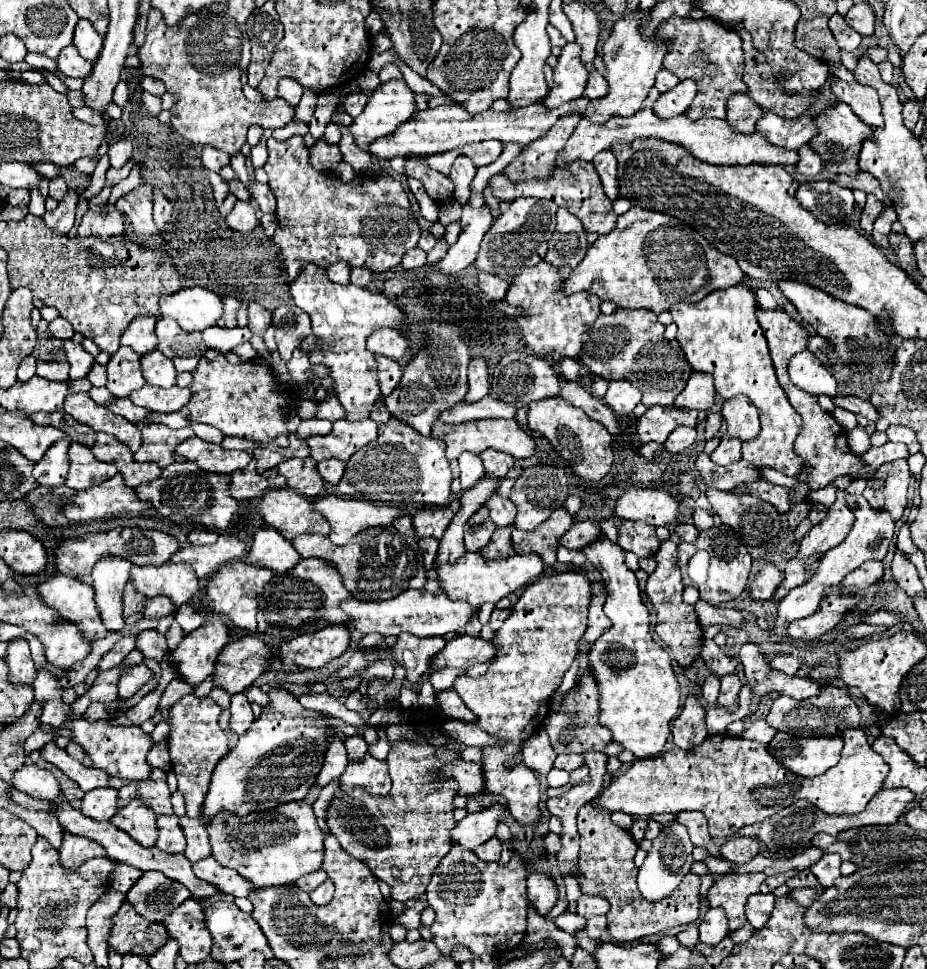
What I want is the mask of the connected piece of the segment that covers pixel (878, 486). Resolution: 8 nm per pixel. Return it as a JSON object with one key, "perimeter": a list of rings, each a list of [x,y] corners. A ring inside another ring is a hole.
{"perimeter":[[[907,459],[883,463],[867,483],[863,497],[871,507],[885,507],[891,511],[893,519],[899,521],[907,505],[907,487],[909,487],[909,465]]]}

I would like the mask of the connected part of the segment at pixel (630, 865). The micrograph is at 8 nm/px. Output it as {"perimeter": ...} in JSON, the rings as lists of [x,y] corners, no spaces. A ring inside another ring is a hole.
{"perimeter":[[[583,805],[577,815],[577,827],[581,835],[581,851],[579,851],[579,871],[583,875],[583,885],[587,887],[585,893],[597,893],[595,889],[601,887],[603,897],[611,903],[607,913],[607,929],[611,937],[619,943],[635,941],[645,935],[661,933],[679,925],[693,923],[699,917],[699,887],[701,877],[695,873],[687,873],[679,887],[661,901],[647,901],[639,895],[635,877],[637,867],[633,857],[637,853],[637,843],[631,833],[623,827],[617,827],[611,821],[611,815],[605,811],[591,811],[591,807]]]}

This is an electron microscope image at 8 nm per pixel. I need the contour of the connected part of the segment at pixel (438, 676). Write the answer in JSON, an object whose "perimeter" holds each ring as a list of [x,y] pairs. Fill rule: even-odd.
{"perimeter":[[[435,671],[435,673],[429,675],[429,681],[431,681],[435,693],[439,693],[443,689],[451,689],[455,677],[457,677],[455,671]]]}

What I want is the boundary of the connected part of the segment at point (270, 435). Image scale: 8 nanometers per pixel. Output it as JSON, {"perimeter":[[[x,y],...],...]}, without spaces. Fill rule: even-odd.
{"perimeter":[[[207,349],[199,359],[197,369],[193,371],[189,389],[193,389],[193,397],[183,409],[175,413],[151,413],[151,423],[163,423],[173,429],[187,427],[191,423],[207,423],[217,427],[223,435],[245,437],[263,445],[275,443],[279,447],[287,447],[289,431],[285,423],[289,415],[295,413],[295,401],[299,399],[295,389],[285,387],[277,379],[265,359],[255,357],[251,361],[233,365],[225,361],[223,353]]]}

